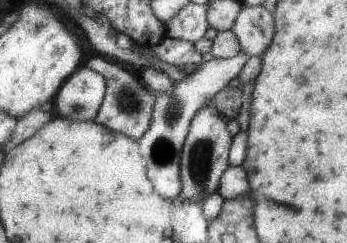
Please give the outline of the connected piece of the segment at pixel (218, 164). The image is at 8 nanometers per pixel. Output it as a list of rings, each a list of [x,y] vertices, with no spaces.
[[[212,104],[201,108],[193,118],[189,136],[184,144],[180,166],[183,182],[181,198],[205,200],[209,194],[219,193],[221,178],[230,166],[231,146],[233,146],[233,134],[227,128],[227,119]]]

